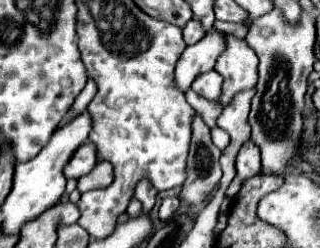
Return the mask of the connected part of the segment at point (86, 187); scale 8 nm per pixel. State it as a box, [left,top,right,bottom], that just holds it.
[77,161,115,193]

